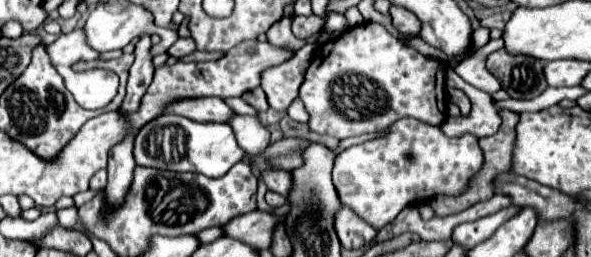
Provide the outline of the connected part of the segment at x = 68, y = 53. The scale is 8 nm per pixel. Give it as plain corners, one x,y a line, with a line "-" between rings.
73,30
73,32
69,32
71,36
75,34
75,38
57,38
55,42
51,42
51,44
47,44
47,54
49,54
49,60
51,60
51,64
59,70
59,68
71,68
73,64
77,64
77,62
81,62
81,60
93,60
93,58
97,58
99,54
93,50
93,48
89,48
87,44
85,44
85,34
83,34
83,30

